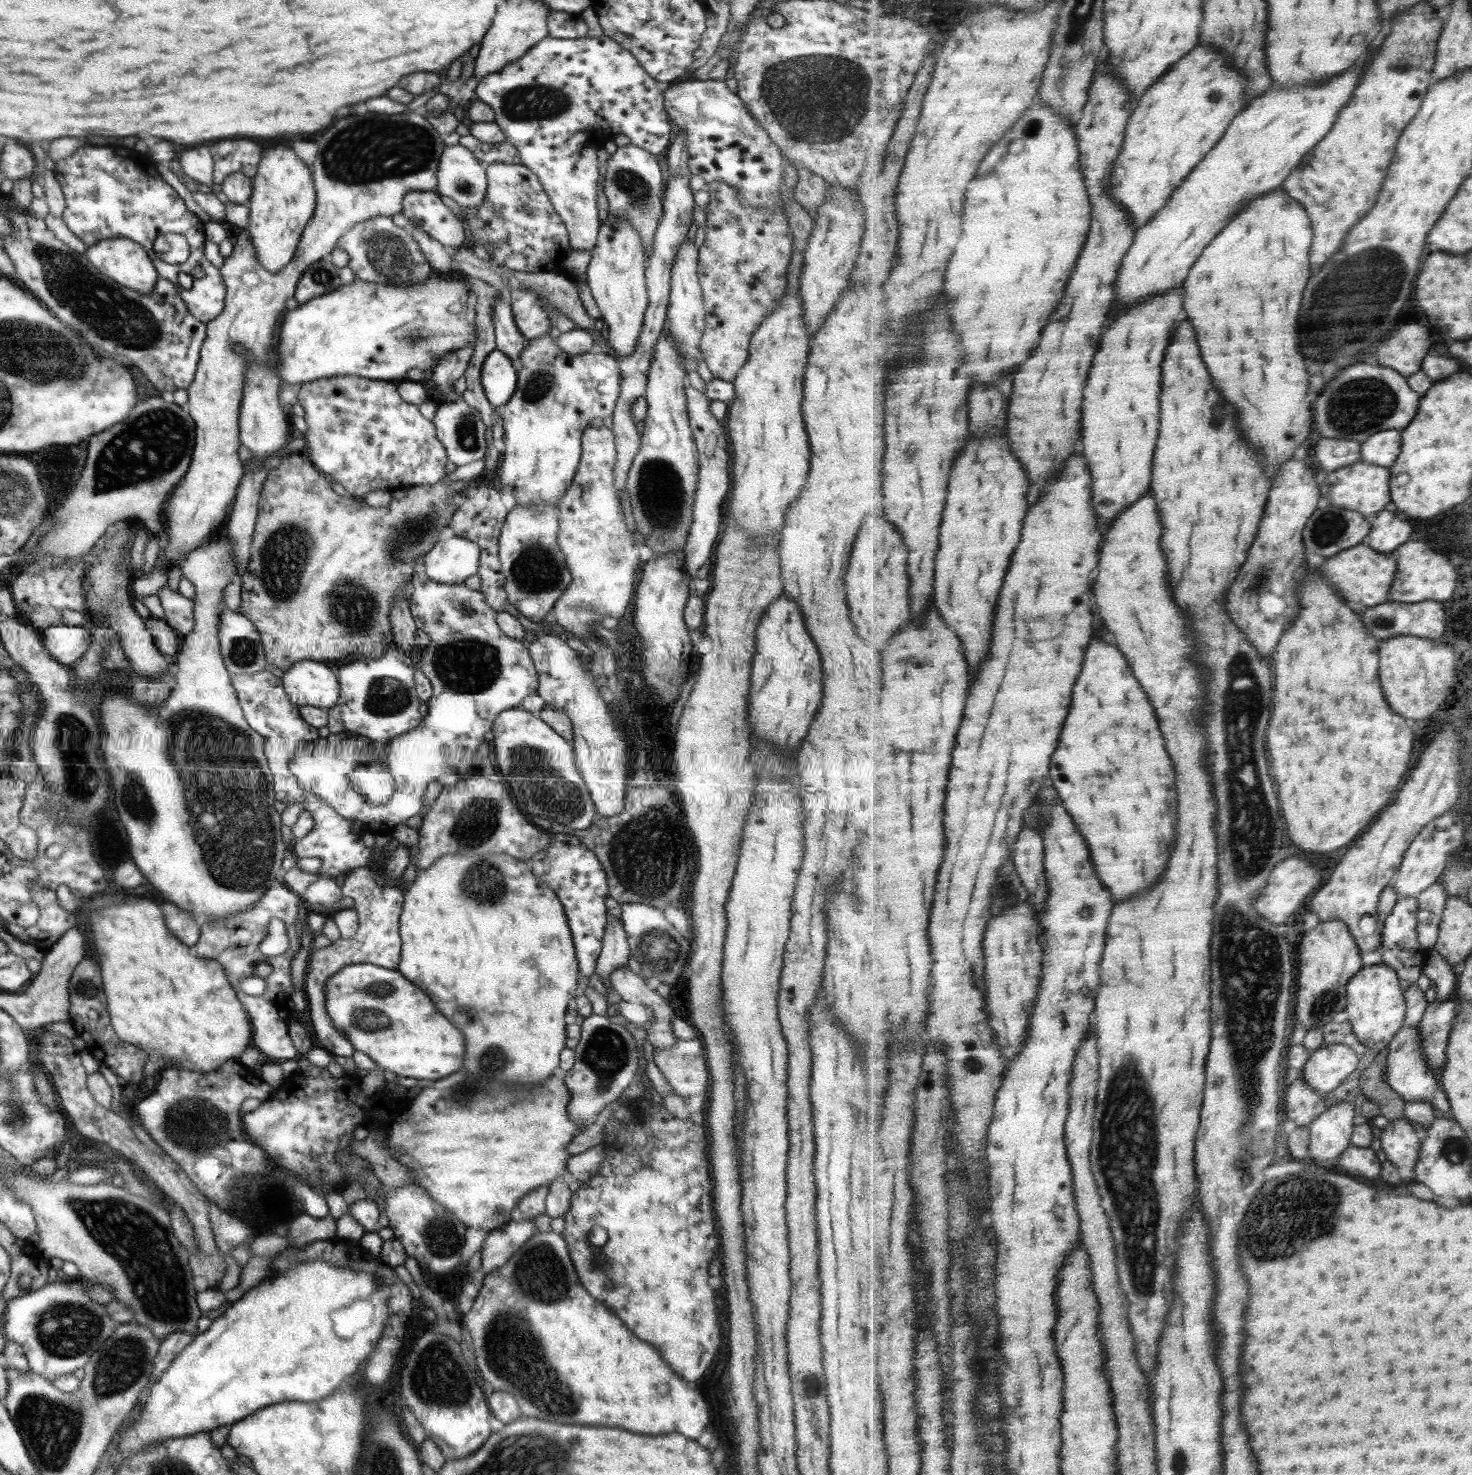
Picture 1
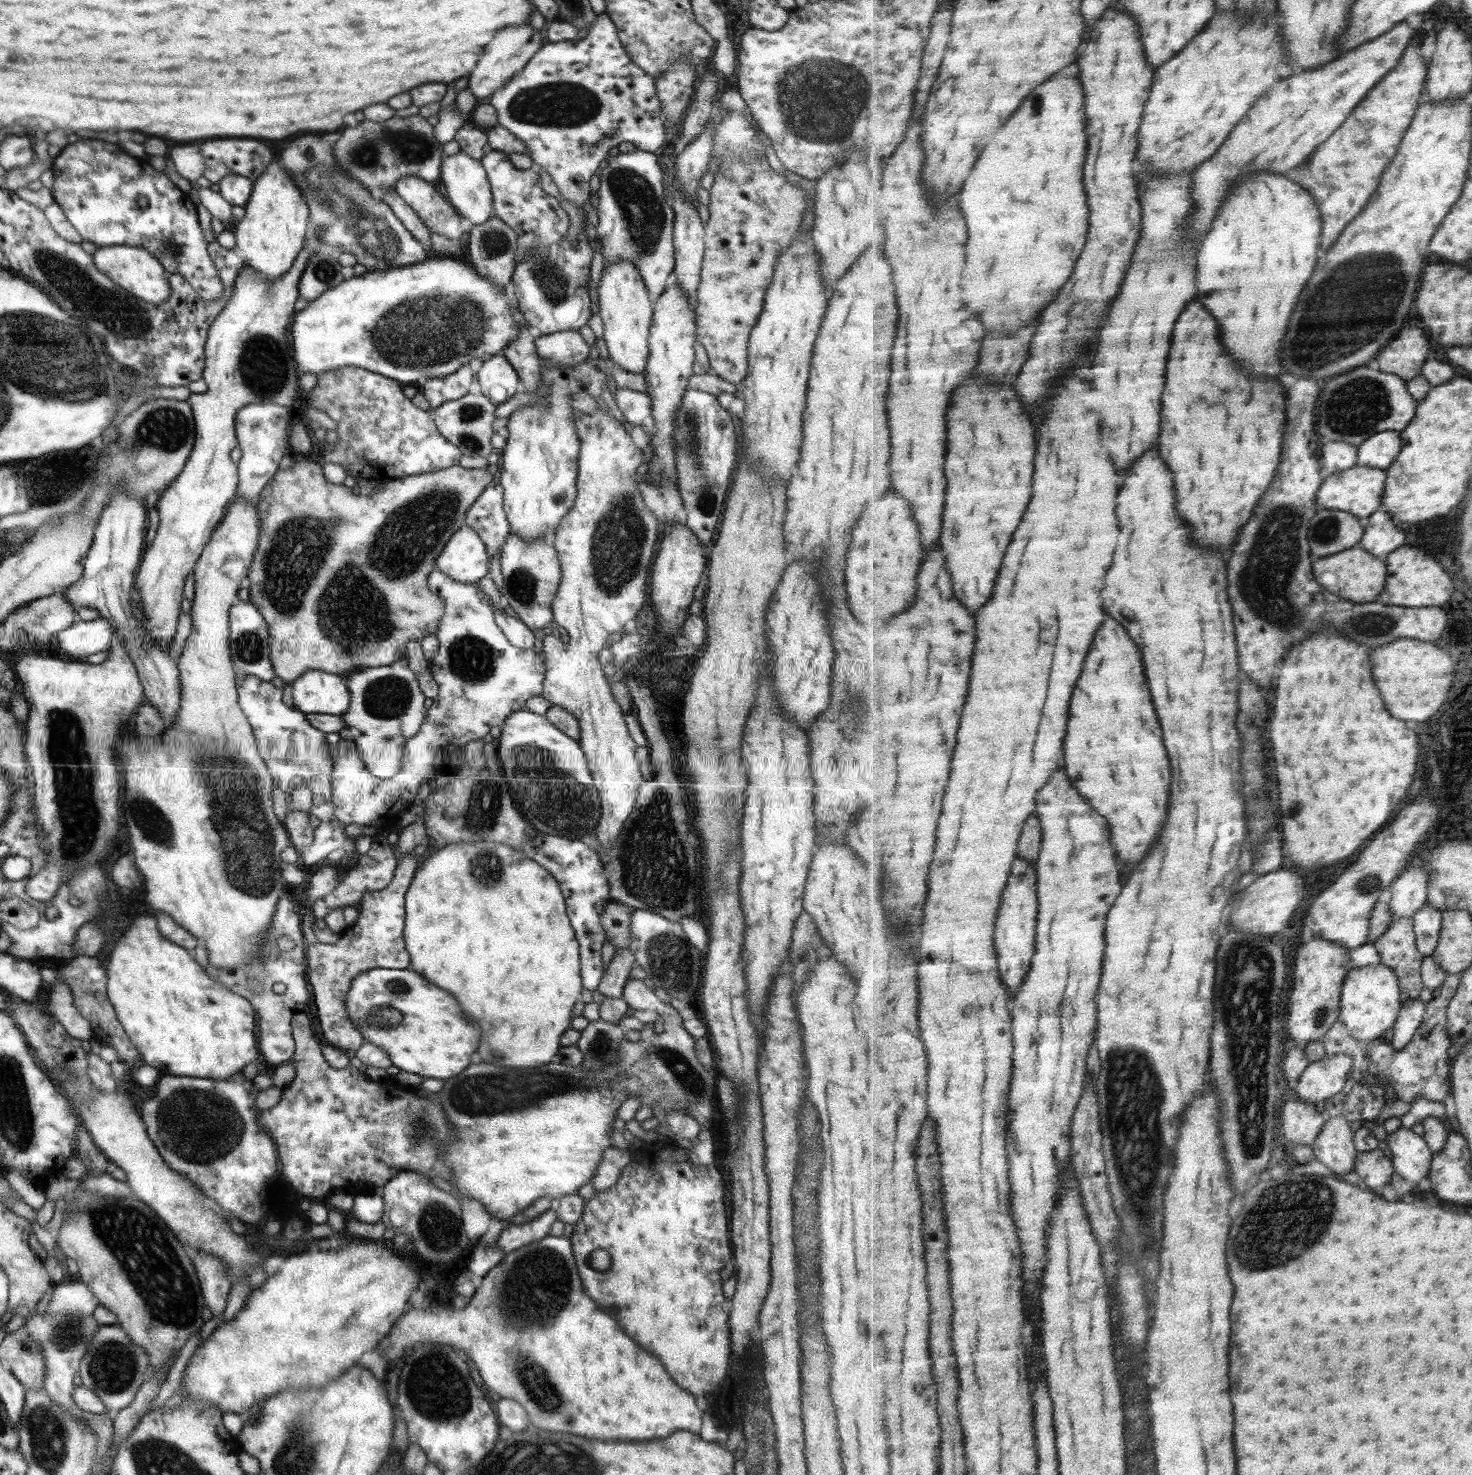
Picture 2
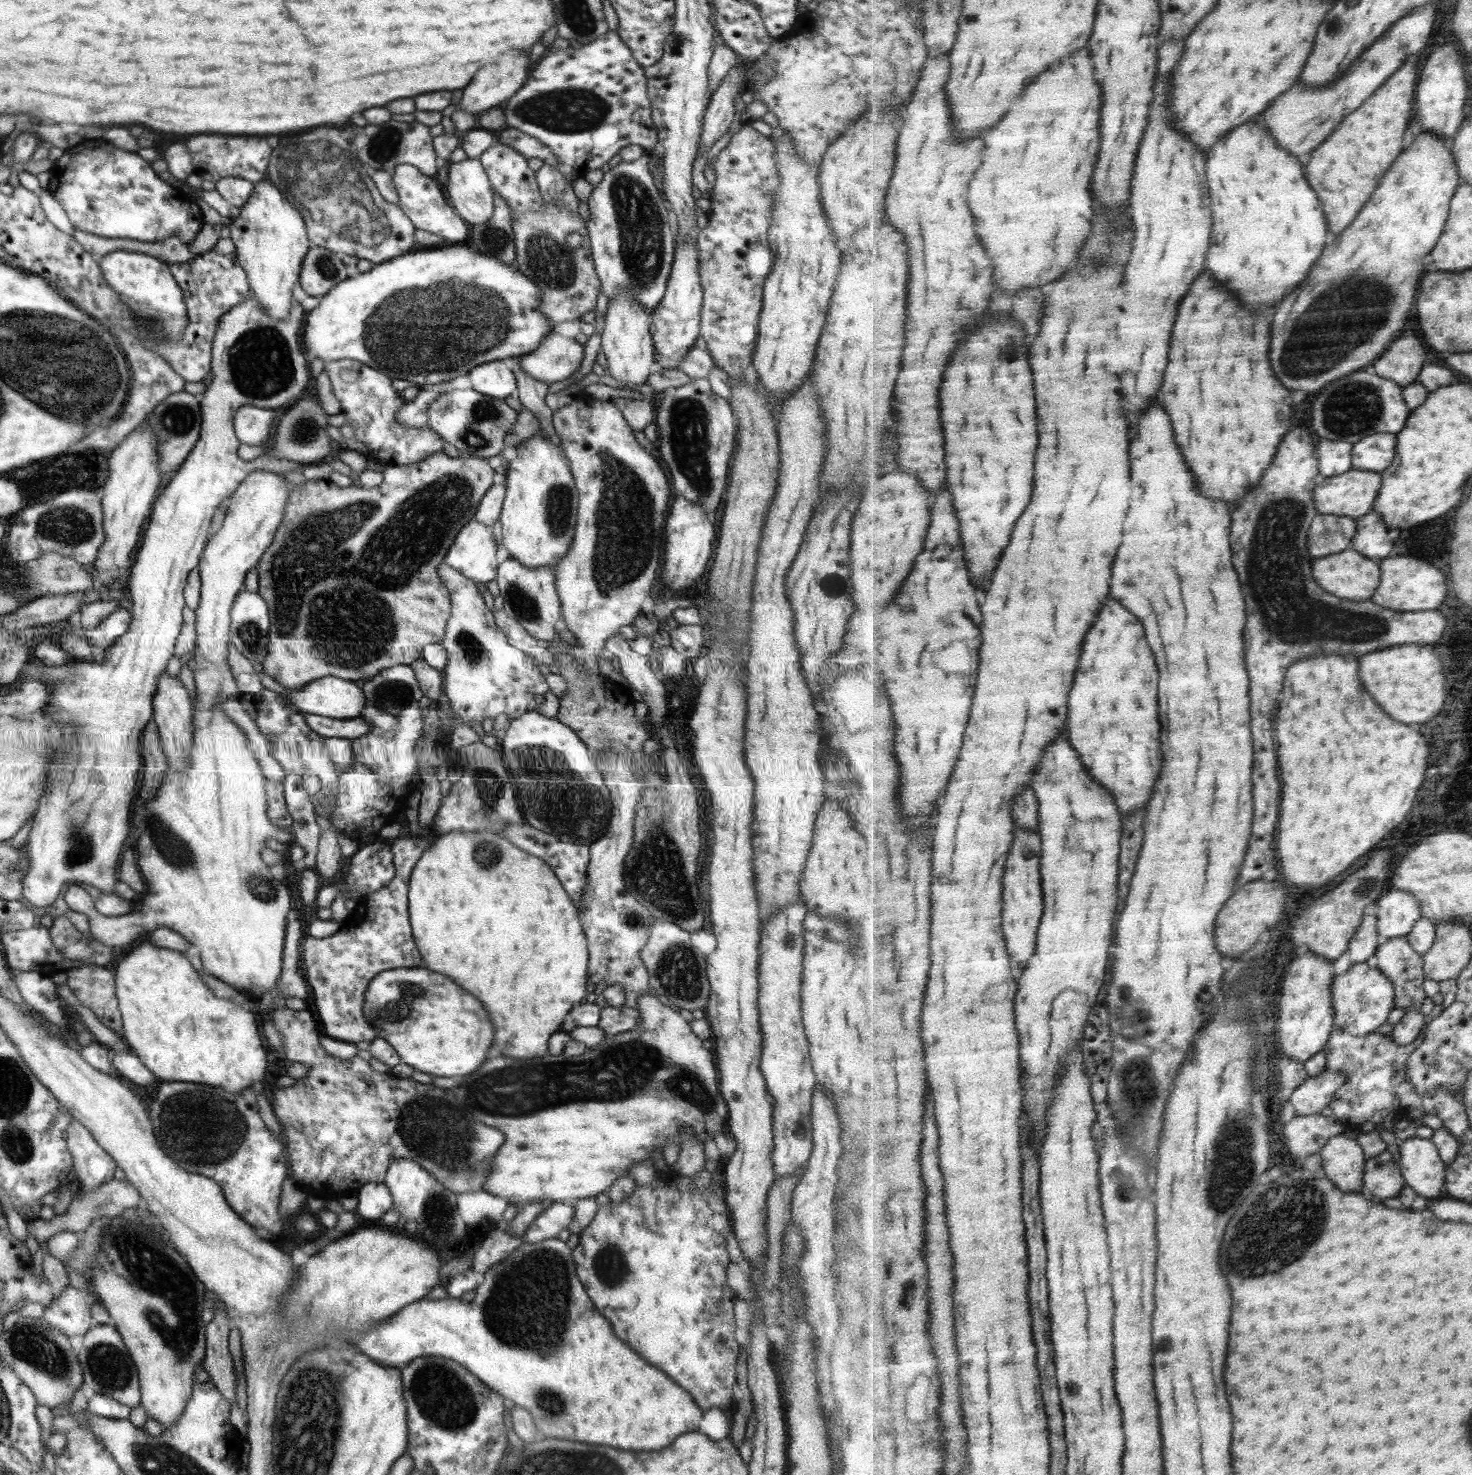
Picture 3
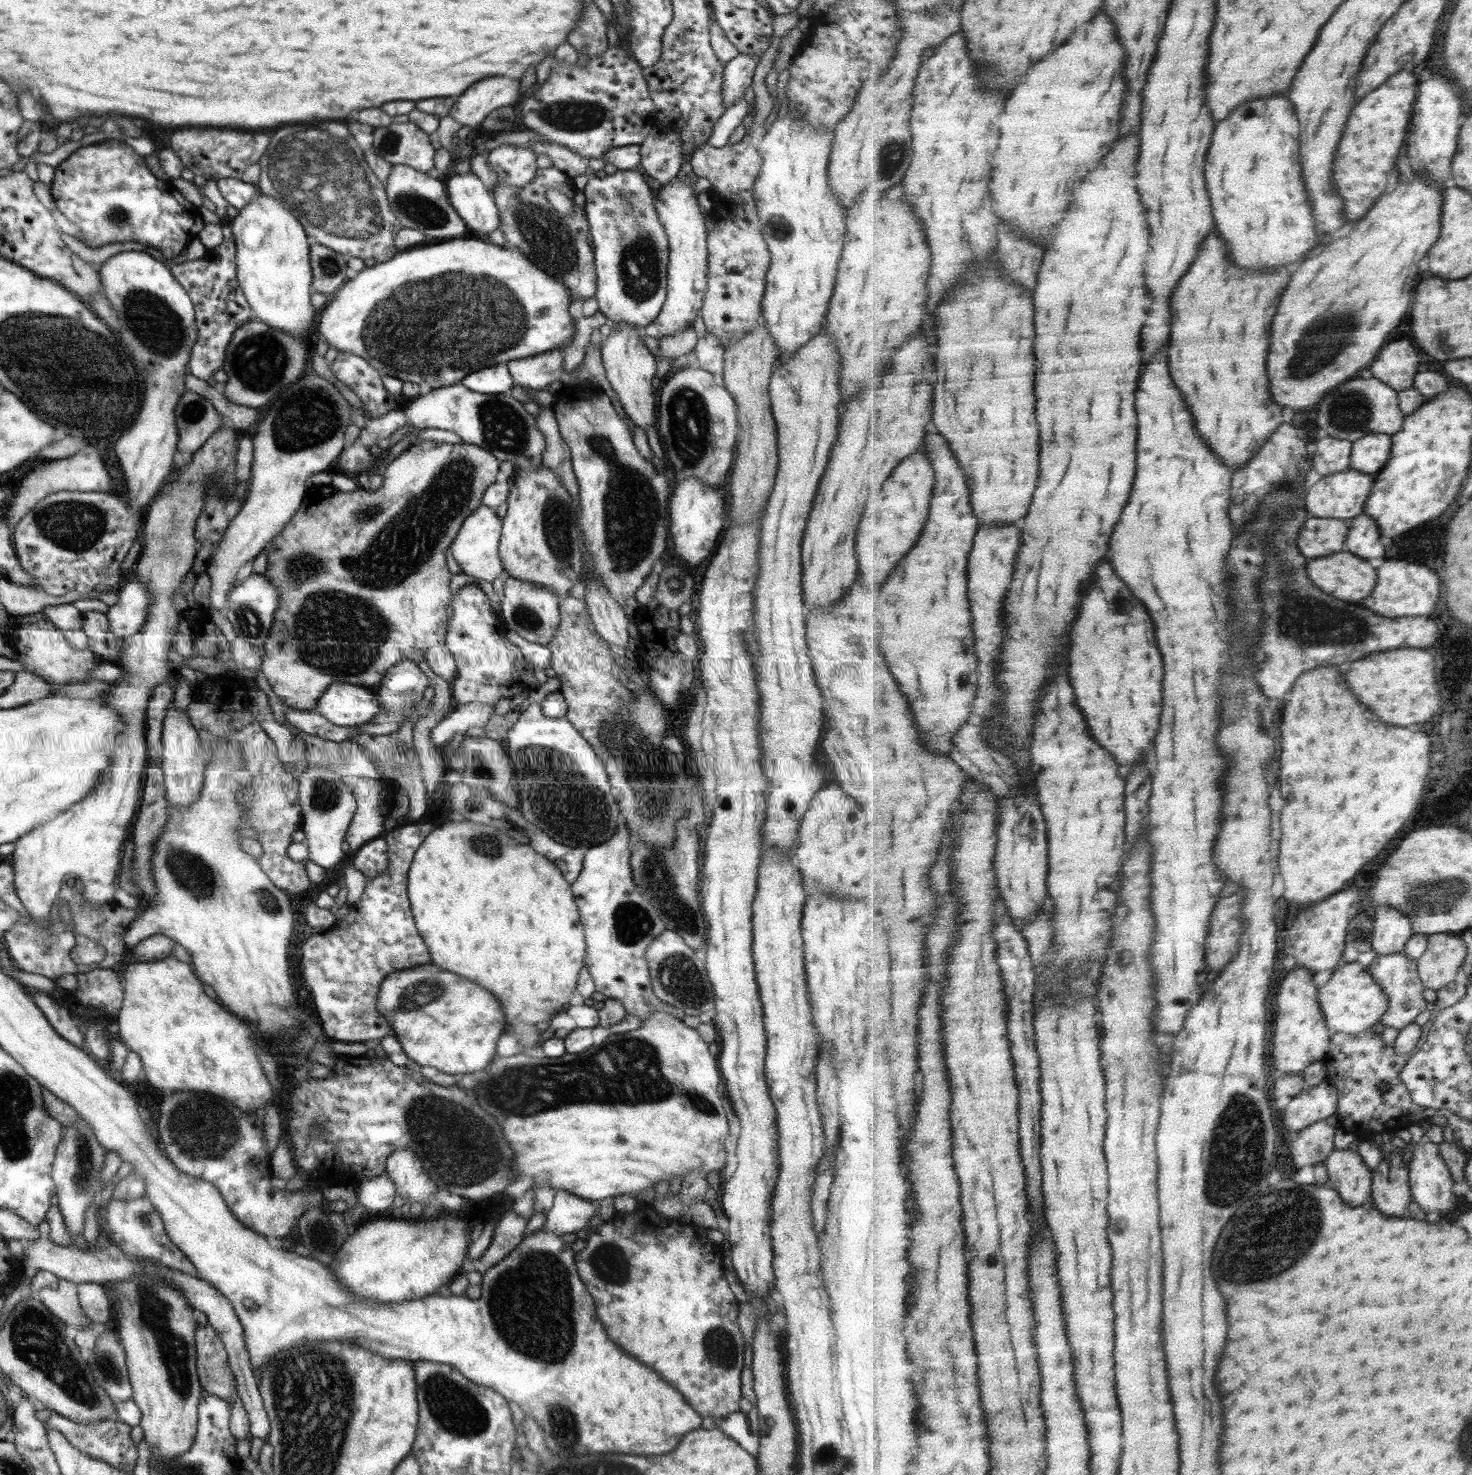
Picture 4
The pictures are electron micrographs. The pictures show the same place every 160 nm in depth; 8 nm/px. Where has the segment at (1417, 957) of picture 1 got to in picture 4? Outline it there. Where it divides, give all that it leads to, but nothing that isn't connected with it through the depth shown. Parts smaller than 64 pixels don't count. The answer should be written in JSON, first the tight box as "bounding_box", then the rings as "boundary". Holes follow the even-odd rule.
{"bounding_box":[1368,951,1430,1031],"boundary":[[[1406,951],[1389,955],[1379,954],[1368,969],[1391,998],[1391,1007],[1383,1018],[1386,1027],[1397,1028],[1401,1031],[1405,1026],[1414,1023],[1414,1020],[1418,1020],[1418,1016],[1424,1010],[1428,1010],[1430,1004],[1425,996],[1427,987],[1419,971],[1419,961],[1413,959]]]}

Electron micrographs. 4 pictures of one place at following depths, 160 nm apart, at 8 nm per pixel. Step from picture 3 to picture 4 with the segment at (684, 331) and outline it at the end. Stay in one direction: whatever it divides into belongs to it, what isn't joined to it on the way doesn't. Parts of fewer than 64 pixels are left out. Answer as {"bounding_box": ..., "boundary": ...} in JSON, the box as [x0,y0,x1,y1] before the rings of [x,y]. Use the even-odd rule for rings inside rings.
{"bounding_box":[644,179,708,341],"boundary":[[[675,179],[664,183],[659,190],[655,207],[663,222],[669,238],[669,263],[667,266],[666,301],[656,320],[644,328],[650,339],[660,341],[662,337],[672,337],[688,326],[693,326],[694,320],[701,312],[707,291],[707,233],[708,221],[698,207],[697,196],[694,194],[695,184],[686,185],[684,181]]]}

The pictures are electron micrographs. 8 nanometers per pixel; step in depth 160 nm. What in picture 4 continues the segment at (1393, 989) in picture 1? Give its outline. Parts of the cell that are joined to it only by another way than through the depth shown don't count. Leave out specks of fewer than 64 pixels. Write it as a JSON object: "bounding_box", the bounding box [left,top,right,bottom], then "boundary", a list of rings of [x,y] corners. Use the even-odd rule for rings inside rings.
{"bounding_box":[1320,962,1391,1034],"boundary":[[[1361,962],[1337,967],[1333,979],[1320,987],[1320,1002],[1332,1034],[1360,1034],[1382,1022],[1391,1007],[1391,998],[1377,978]]]}

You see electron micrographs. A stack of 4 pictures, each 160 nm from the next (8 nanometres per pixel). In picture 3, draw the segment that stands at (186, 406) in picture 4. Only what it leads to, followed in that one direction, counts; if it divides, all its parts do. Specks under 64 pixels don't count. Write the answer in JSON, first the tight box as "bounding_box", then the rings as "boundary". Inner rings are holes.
{"bounding_box":[145,391,201,475],"boundary":[[[186,391],[175,392],[159,402],[150,414],[145,418],[147,426],[153,432],[158,441],[158,462],[157,467],[162,475],[177,471],[196,442],[200,440],[201,429],[201,408],[199,397]]]}

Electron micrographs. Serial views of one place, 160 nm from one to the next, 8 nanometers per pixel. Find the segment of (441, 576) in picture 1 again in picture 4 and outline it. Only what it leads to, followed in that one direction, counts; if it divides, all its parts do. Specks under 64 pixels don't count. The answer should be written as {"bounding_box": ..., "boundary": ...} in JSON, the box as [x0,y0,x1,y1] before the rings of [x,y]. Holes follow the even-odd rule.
{"bounding_box":[450,505,505,583],"boundary":[[[480,505],[476,512],[464,519],[459,534],[450,548],[456,564],[468,576],[473,576],[478,578],[478,580],[488,580],[488,582],[493,583],[493,580],[505,573],[499,553],[501,520],[496,515],[496,511],[488,508],[486,505]]]}

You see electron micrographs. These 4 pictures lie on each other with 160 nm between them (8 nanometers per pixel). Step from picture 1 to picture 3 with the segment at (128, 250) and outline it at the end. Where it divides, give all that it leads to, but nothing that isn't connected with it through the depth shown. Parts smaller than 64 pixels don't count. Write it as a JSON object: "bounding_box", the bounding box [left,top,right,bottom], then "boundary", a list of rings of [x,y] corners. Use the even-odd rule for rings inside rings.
{"bounding_box":[98,252,188,342],"boundary":[[[109,252],[98,261],[105,281],[119,294],[120,303],[124,304],[132,312],[132,320],[136,322],[136,328],[146,336],[146,340],[162,342],[164,338],[180,340],[182,330],[188,325],[186,317],[186,303],[182,296],[182,289],[172,276],[169,265],[151,255],[134,252]]]}

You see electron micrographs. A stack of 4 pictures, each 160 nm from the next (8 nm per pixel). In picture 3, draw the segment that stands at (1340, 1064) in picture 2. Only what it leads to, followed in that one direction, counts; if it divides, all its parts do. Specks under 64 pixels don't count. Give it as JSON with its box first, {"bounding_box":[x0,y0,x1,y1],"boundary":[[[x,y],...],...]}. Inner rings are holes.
{"bounding_box":[1292,1068,1348,1115],"boundary":[[[1330,1068],[1310,1077],[1293,1093],[1292,1102],[1298,1115],[1327,1113],[1337,1093],[1348,1082],[1345,1072]]]}

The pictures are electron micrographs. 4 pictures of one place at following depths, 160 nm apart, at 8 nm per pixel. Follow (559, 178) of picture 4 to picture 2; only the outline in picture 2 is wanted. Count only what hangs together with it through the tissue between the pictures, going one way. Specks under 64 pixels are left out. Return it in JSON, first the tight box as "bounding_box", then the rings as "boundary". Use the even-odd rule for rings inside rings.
{"bounding_box":[512,164,595,335],"boundary":[[[533,164],[531,169],[539,174],[540,186],[552,198],[559,200],[561,207],[569,214],[571,225],[560,242],[533,248],[533,252],[515,266],[512,284],[515,286],[518,311],[528,325],[540,330],[540,335],[568,330],[578,331],[592,316],[592,300],[588,294],[587,276],[595,250],[590,246],[588,237],[584,233],[579,208],[560,196],[552,177],[545,170],[537,164]],[[572,242],[578,242],[578,244]]]}

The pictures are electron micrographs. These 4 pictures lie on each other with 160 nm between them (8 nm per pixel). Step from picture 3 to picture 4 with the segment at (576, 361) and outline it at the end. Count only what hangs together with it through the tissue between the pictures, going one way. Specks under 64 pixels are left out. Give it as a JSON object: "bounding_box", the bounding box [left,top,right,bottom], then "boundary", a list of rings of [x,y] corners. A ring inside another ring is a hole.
{"bounding_box":[506,348,565,391],"boundary":[[[558,348],[506,364],[514,384],[523,388],[544,391],[552,383],[565,382],[563,350]]]}

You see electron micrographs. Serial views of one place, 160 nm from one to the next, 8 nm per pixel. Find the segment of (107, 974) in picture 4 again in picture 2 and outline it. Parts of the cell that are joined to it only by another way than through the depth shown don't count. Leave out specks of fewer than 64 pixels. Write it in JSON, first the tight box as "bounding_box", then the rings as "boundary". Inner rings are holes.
{"bounding_box":[60,956,143,1071],"boundary":[[[88,956],[76,957],[72,962],[61,965],[60,972],[65,976],[69,989],[73,994],[73,1001],[78,1012],[89,1022],[92,1032],[92,1043],[94,1045],[104,1044],[113,1048],[117,1054],[117,1060],[123,1062],[127,1071],[143,1065],[140,1051],[133,1045],[128,1038],[123,1026],[117,1019],[112,1003],[107,995],[107,974],[105,967],[100,965],[97,957]]]}

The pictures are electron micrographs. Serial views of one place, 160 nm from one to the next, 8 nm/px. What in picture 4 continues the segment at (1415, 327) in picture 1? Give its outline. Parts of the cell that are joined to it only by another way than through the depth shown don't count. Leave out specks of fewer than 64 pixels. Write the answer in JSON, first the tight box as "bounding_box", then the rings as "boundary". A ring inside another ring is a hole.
{"bounding_box":[1370,340,1422,391],"boundary":[[[1396,340],[1384,347],[1380,358],[1373,362],[1370,370],[1376,378],[1403,391],[1416,384],[1420,364],[1422,358],[1418,354],[1418,348],[1410,340]]]}

